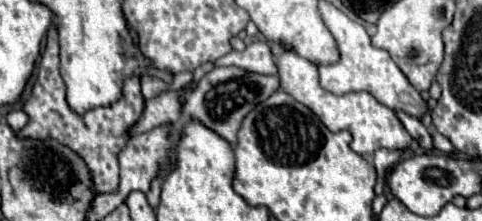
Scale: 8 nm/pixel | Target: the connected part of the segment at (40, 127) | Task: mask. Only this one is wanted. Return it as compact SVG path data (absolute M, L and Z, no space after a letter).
M55 23L47 35L47 45L45 53L39 63L39 75L37 83L33 85L31 97L25 101L23 111L29 115L29 125L21 129L17 135L19 137L31 137L31 139L55 139L75 153L79 153L95 181L95 189L99 193L113 193L119 187L119 163L117 163L117 153L125 147L127 137L125 131L141 117L143 113L145 99L141 95L141 85L137 77L131 77L125 81L123 87L123 99L113 103L111 107L99 107L83 117L75 115L67 101L65 101L65 83L59 75L59 41L57 41L57 29Z

